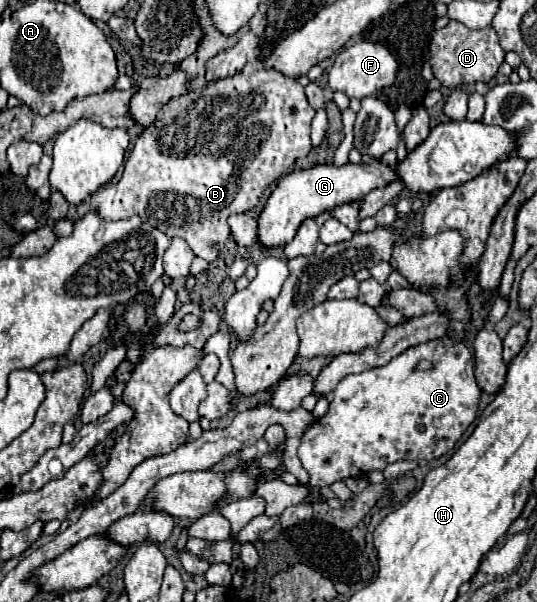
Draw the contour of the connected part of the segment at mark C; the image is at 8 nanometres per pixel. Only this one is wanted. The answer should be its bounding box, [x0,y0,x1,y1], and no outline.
[299,336,481,486]

